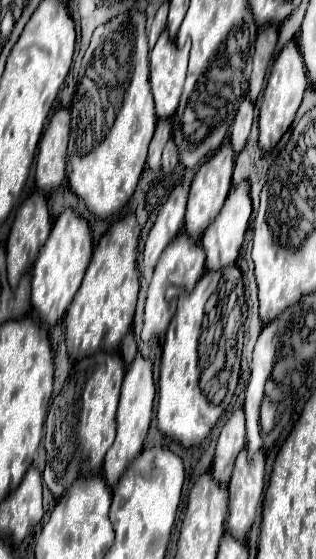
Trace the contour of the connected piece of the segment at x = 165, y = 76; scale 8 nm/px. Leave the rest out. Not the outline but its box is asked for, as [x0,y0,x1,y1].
[150,31,190,117]

